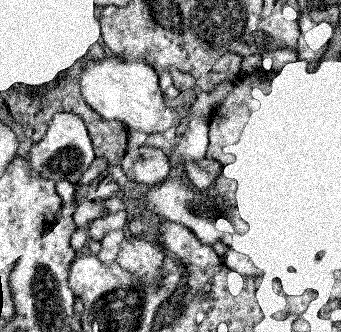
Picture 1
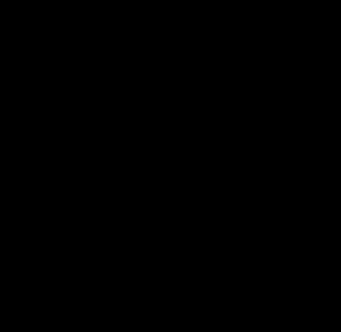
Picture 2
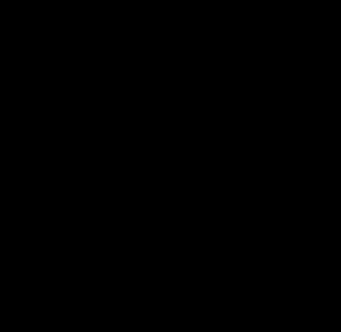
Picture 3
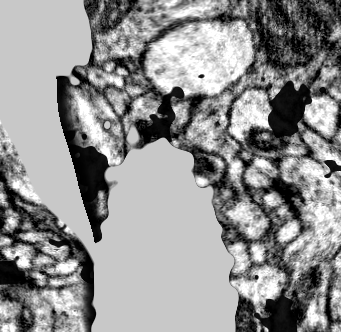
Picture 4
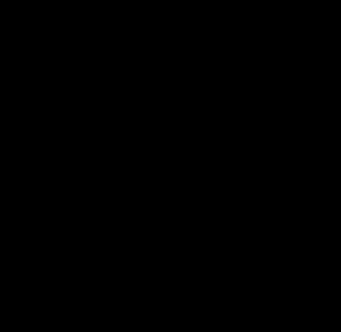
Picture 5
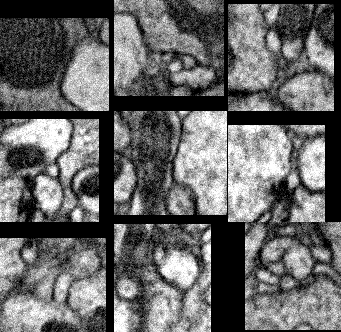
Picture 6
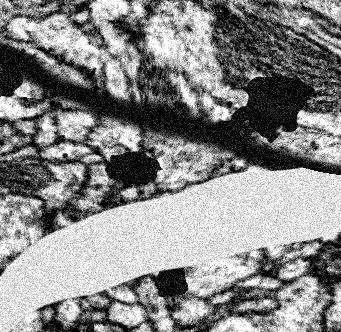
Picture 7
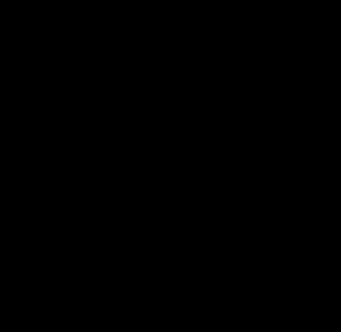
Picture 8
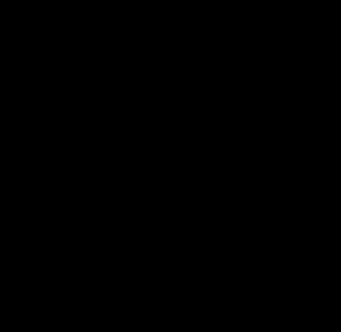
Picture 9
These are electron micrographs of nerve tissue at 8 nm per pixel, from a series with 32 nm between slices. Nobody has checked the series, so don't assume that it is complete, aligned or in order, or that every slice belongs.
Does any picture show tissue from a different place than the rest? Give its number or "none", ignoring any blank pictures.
7

